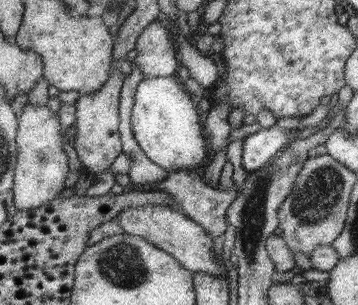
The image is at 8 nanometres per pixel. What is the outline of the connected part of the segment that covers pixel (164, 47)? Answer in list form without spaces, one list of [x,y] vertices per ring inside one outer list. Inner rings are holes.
[[[155,20],[148,24],[144,32],[140,33],[140,38],[136,40],[135,53],[132,54],[132,57],[133,62],[142,70],[143,79],[173,77],[179,70],[170,34],[163,23]]]

